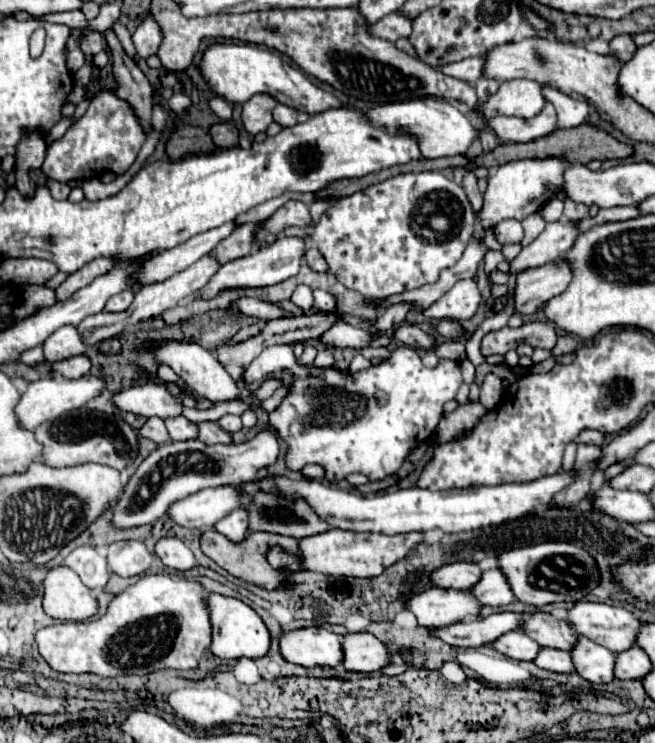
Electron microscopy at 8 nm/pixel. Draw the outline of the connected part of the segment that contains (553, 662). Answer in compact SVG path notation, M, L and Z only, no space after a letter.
M543 647L537 657L533 659L533 663L541 669L547 671L557 671L557 673L573 673L573 663L571 663L571 655L567 651L559 651L559 649L547 649Z

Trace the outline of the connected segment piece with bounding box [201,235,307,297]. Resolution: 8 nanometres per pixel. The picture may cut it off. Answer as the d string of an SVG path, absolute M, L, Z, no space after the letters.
M279 235L275 243L265 245L257 249L255 253L249 253L247 257L239 257L235 261L229 261L221 265L221 269L213 275L213 279L201 289L203 297L215 297L221 289L235 289L235 287L265 287L281 283L295 273L299 273L299 267L303 263L303 253L307 251L307 239L305 237L285 237Z

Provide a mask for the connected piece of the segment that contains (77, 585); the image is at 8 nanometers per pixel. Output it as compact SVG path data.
M65 565L51 569L43 585L43 611L55 619L81 621L97 611L97 601L91 591L79 581L79 575Z

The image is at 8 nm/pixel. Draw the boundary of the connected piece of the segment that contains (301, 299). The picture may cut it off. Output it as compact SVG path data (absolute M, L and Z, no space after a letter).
M299 285L299 287L295 289L291 301L293 301L297 307L301 307L303 311L309 311L309 309L315 305L315 301L313 301L313 289L307 287L307 285Z

